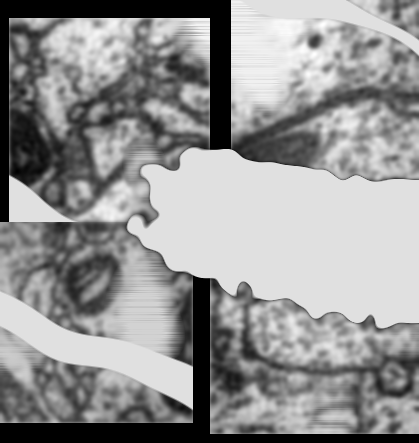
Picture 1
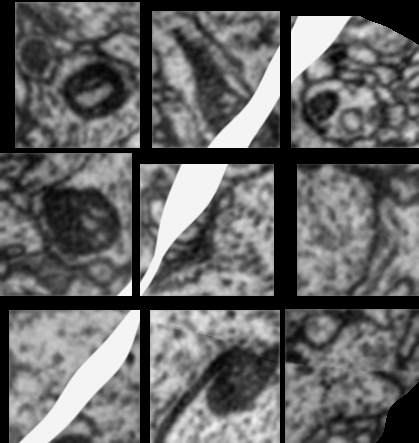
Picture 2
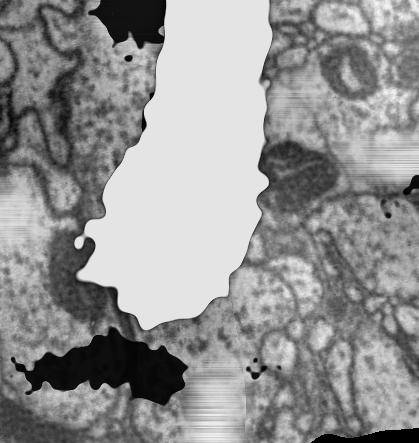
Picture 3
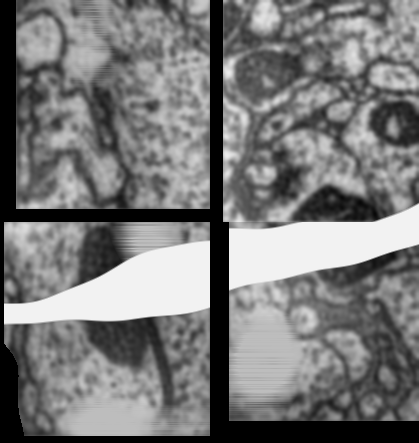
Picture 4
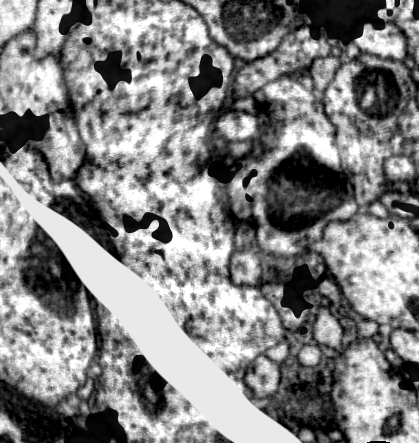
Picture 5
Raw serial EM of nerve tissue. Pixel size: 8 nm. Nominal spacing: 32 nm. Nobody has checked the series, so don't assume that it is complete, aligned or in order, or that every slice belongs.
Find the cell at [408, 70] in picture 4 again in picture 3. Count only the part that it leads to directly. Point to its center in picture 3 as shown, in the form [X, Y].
[332, 17]

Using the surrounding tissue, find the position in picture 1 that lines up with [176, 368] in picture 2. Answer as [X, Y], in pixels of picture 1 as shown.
[301, 89]

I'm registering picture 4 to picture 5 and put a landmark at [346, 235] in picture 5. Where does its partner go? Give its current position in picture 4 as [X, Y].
[400, 285]

